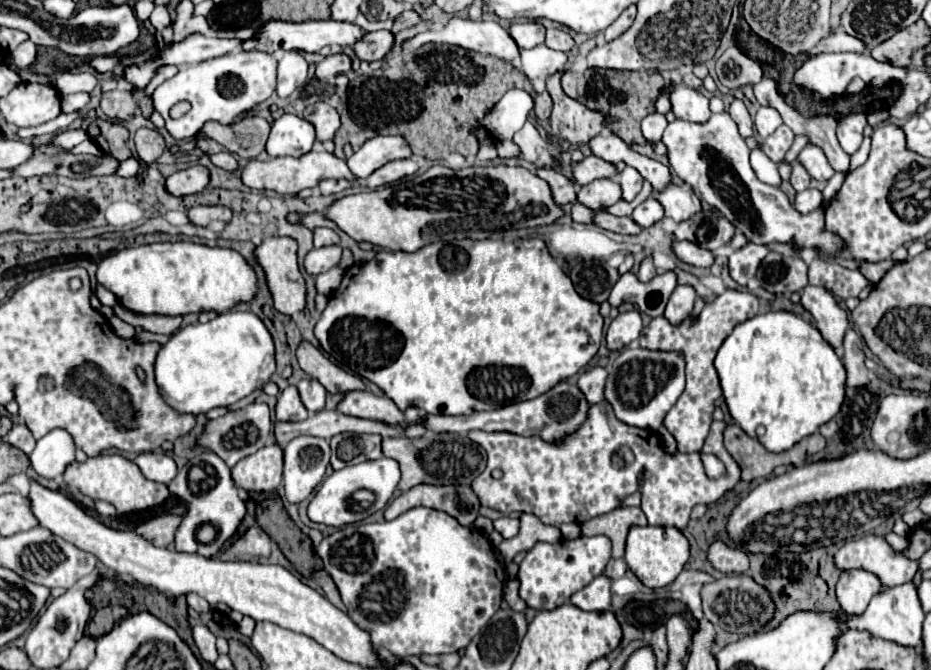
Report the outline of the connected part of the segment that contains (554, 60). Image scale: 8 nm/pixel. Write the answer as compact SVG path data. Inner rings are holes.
M536 45L534 49L520 51L522 57L522 73L530 79L536 89L536 79L548 79L556 71L560 71L566 63L566 53L548 49L546 45Z

